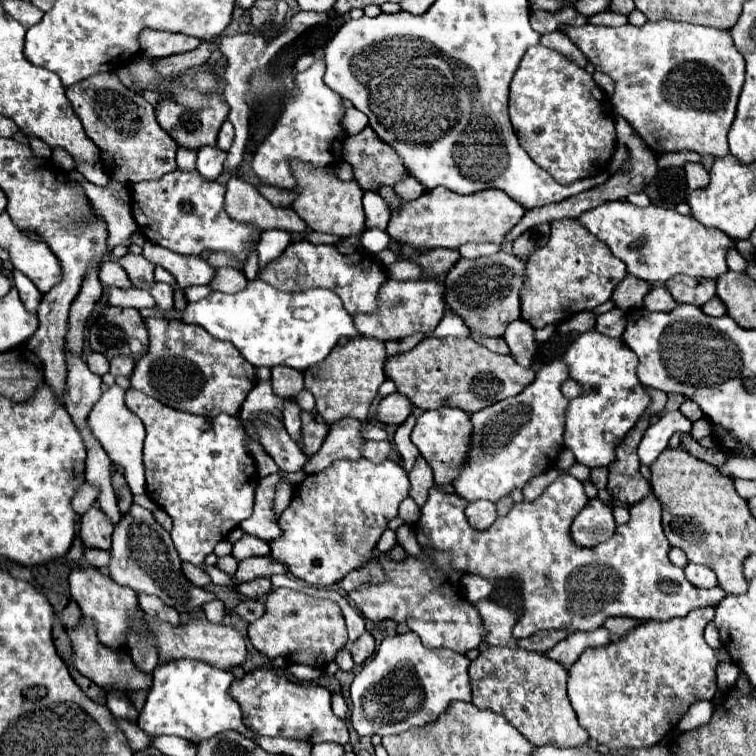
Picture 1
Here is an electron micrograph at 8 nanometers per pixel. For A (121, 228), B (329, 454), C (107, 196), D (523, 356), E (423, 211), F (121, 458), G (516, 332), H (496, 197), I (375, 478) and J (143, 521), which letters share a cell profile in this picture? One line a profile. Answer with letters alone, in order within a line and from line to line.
A C
B
D G
E H
F
I
J

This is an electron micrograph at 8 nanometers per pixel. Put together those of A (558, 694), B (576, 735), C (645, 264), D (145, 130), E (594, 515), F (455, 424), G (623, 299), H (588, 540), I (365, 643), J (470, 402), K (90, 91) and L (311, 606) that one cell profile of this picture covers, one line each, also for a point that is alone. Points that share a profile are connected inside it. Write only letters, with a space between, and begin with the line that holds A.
A B
C
D K
E H
F
G
I
J
L

